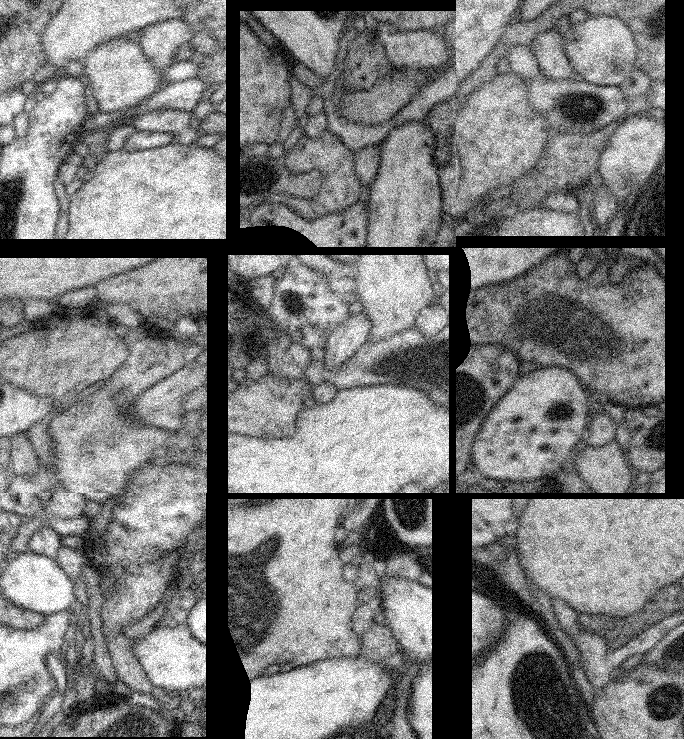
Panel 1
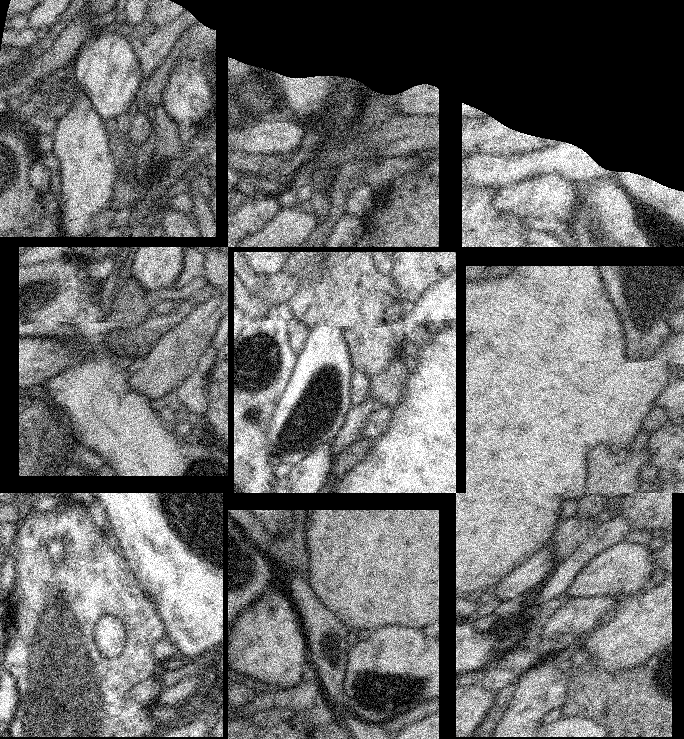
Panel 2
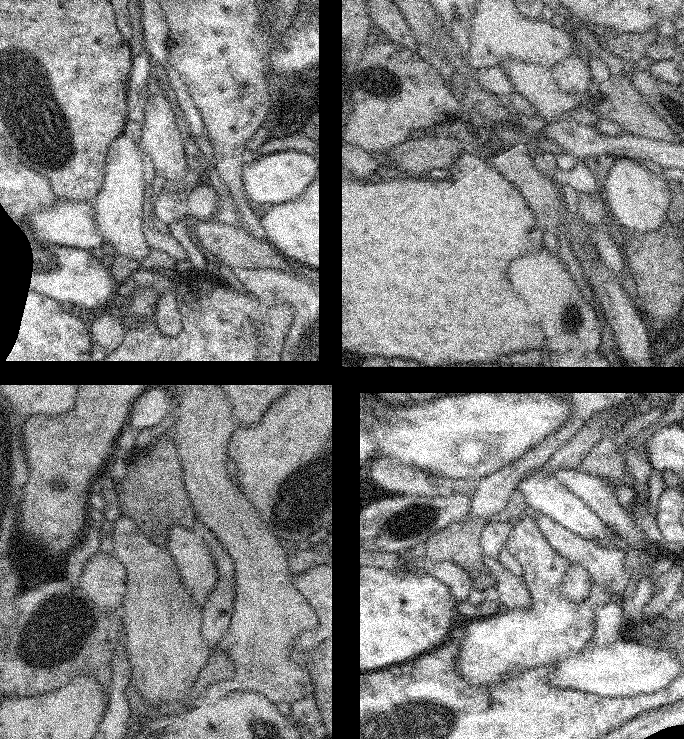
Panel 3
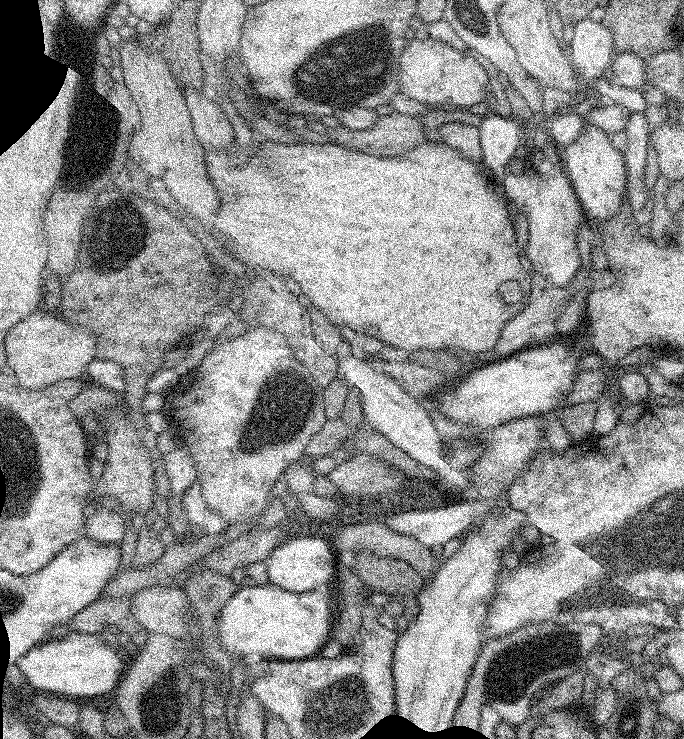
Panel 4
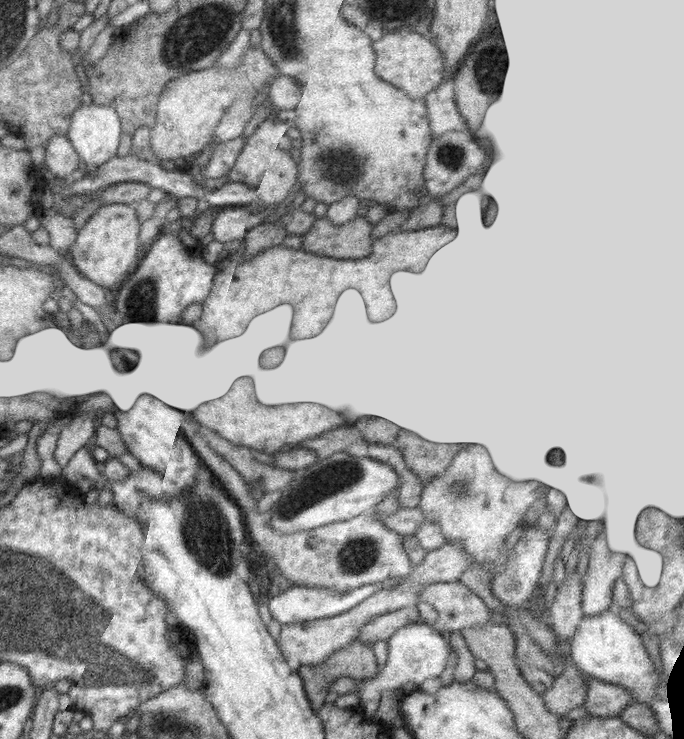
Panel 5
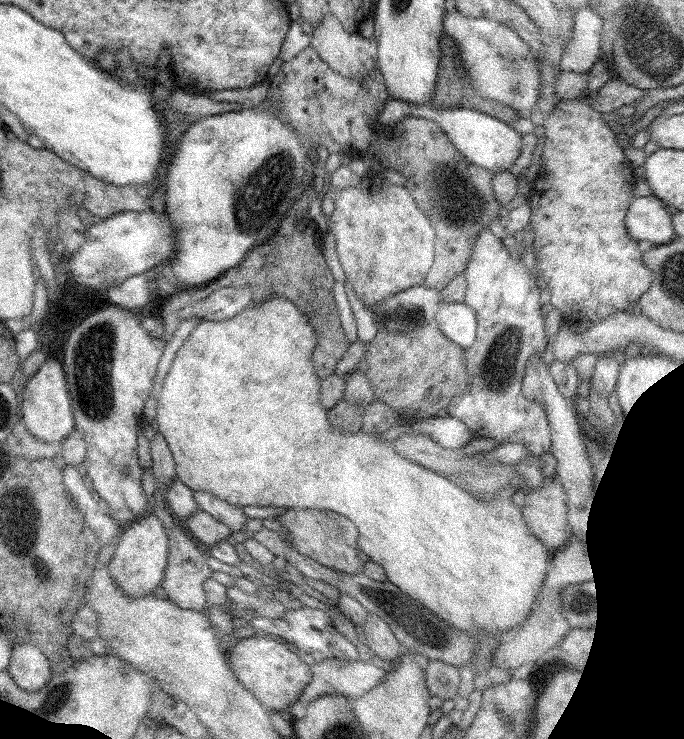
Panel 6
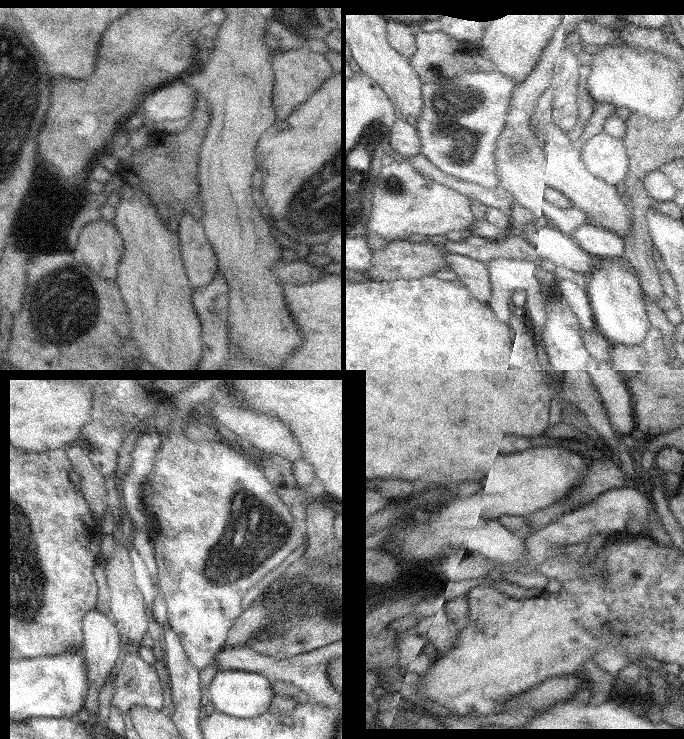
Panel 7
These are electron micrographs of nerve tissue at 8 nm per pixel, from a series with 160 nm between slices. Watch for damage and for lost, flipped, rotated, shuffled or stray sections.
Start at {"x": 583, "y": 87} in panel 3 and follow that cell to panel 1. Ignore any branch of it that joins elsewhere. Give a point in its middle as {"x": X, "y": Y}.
{"x": 604, "y": 53}

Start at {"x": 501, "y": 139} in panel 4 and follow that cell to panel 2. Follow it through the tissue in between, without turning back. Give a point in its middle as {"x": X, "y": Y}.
{"x": 534, "y": 570}

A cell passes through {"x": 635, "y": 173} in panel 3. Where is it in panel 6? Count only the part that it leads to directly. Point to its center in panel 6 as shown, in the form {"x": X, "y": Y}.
{"x": 46, "y": 407}

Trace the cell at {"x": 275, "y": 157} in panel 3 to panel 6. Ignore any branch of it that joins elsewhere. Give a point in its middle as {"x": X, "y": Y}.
{"x": 488, "y": 141}

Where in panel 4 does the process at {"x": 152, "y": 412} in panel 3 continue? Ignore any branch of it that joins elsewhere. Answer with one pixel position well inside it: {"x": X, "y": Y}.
{"x": 147, "y": 0}

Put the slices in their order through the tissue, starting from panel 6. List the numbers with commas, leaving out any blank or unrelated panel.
6, 1, 2, 5, 4, 7, 3

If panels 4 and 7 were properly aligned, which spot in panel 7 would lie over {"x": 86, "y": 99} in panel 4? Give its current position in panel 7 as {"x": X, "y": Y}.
{"x": 35, "y": 188}

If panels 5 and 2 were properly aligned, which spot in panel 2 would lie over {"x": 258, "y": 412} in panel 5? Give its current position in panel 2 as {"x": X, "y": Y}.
{"x": 335, "y": 533}

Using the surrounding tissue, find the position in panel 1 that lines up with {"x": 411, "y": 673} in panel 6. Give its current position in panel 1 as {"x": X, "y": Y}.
{"x": 399, "y": 306}

